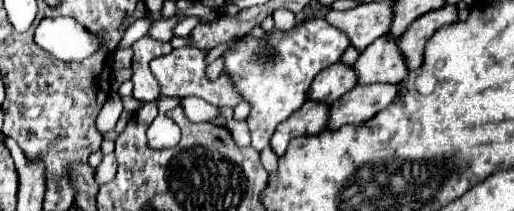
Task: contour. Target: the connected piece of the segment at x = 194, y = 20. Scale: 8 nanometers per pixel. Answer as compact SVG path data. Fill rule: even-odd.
M187 17L174 28L173 34L176 37L186 37L199 23L200 21L198 17Z

